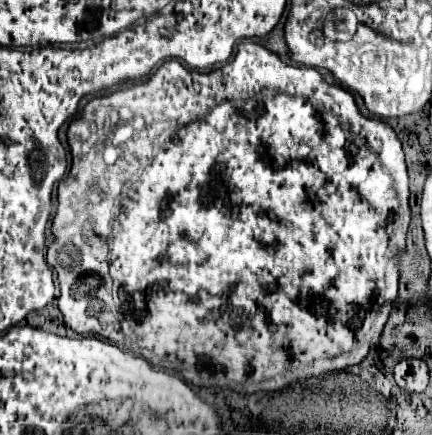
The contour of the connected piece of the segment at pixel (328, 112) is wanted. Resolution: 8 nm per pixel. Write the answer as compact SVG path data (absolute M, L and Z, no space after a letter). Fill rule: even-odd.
M244 42L238 46L238 51L234 56L234 60L226 63L224 66L224 80L222 80L222 70L212 70L212 72L198 72L198 70L188 70L184 68L178 60L168 60L164 62L156 74L152 74L146 82L133 83L125 88L121 88L110 96L100 96L100 98L92 98L82 114L78 118L74 118L68 126L68 144L70 144L70 152L72 152L72 168L68 178L64 178L58 186L58 208L56 208L56 216L52 220L52 244L48 246L48 264L56 270L58 274L58 282L60 282L60 298L58 298L58 308L64 316L64 324L74 330L76 334L100 334L108 340L112 340L112 344L122 346L124 350L130 350L132 354L144 356L150 364L160 366L160 368L168 368L168 370L176 370L178 374L184 376L186 382L194 384L194 386L204 386L204 388L230 388L236 390L240 394L256 394L256 392L276 392L286 388L292 382L304 382L308 378L320 378L324 374L330 372L340 372L346 370L348 366L356 366L362 364L362 360L368 356L370 348L376 346L380 342L384 324L388 322L388 316L392 312L392 306L398 298L398 284L400 284L400 258L404 256L404 248L406 248L406 232L408 232L408 222L410 222L410 204L408 204L408 172L406 172L406 162L404 162L404 152L402 152L402 144L396 136L396 132L392 130L392 126L388 126L386 122L378 120L378 118L368 118L364 116L358 106L354 96L344 90L338 84L328 84L324 80L324 76L316 70L316 68L308 68L308 66L290 66L286 62L282 62L278 58L278 54L266 50L260 44L254 42ZM382 154L390 154L390 164L386 158L382 158ZM88 280L98 280L98 286L86 286Z

